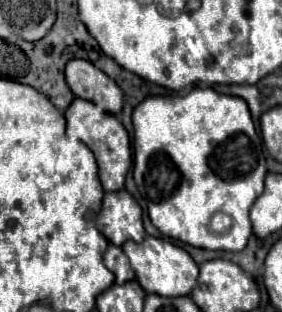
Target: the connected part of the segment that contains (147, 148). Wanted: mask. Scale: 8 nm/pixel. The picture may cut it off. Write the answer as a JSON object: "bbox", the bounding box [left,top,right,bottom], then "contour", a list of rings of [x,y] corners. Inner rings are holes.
{"bbox":[132,88,266,252],"contour":[[[194,88],[192,92],[184,94],[184,96],[150,96],[146,100],[142,100],[132,114],[132,124],[134,124],[134,182],[136,188],[140,192],[140,196],[146,202],[148,208],[148,216],[150,222],[168,238],[180,240],[184,244],[190,244],[194,248],[204,248],[204,250],[230,250],[230,252],[240,252],[248,238],[252,236],[252,224],[248,218],[250,206],[254,204],[254,200],[262,194],[264,190],[264,178],[266,178],[266,160],[264,160],[264,146],[262,146],[262,138],[258,136],[258,132],[254,130],[254,122],[250,116],[250,110],[246,106],[246,102],[242,98],[236,96],[226,96],[226,94],[218,94],[212,88]],[[216,212],[224,212],[232,218],[232,228],[224,234],[214,234],[210,232],[210,218]]]}

